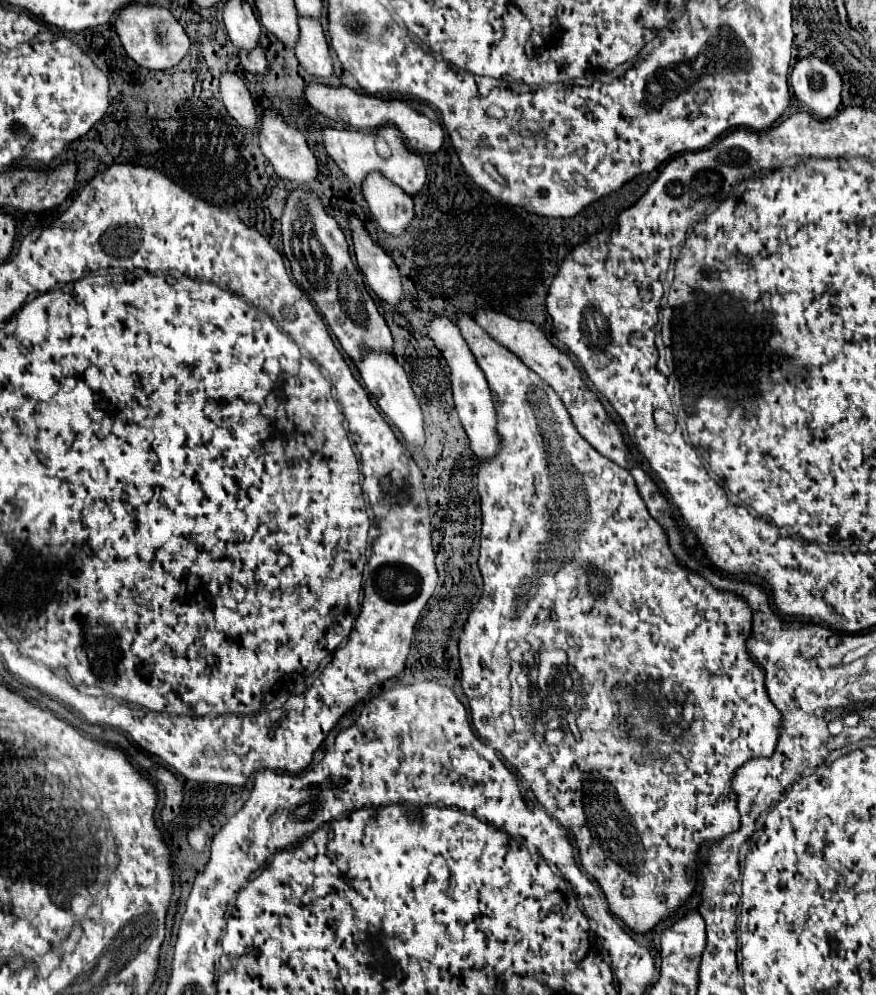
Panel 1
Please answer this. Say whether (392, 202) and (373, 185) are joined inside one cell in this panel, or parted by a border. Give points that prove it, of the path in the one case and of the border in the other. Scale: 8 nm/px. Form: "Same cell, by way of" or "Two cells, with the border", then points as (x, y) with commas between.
Same cell, by way of (381, 193)

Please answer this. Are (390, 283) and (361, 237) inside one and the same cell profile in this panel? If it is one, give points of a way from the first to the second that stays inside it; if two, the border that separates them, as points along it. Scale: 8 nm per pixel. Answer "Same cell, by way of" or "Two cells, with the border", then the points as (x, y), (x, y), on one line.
Same cell, by way of (372, 265)

